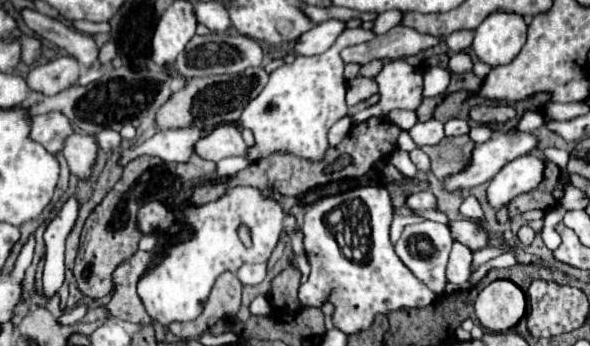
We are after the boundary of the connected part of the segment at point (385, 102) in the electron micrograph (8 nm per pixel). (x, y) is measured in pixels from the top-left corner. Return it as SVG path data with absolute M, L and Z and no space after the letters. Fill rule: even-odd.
M386 61L376 75L380 87L380 103L374 107L360 105L352 111L352 123L366 121L368 117L386 117L392 109L416 109L422 101L422 73L406 61Z

